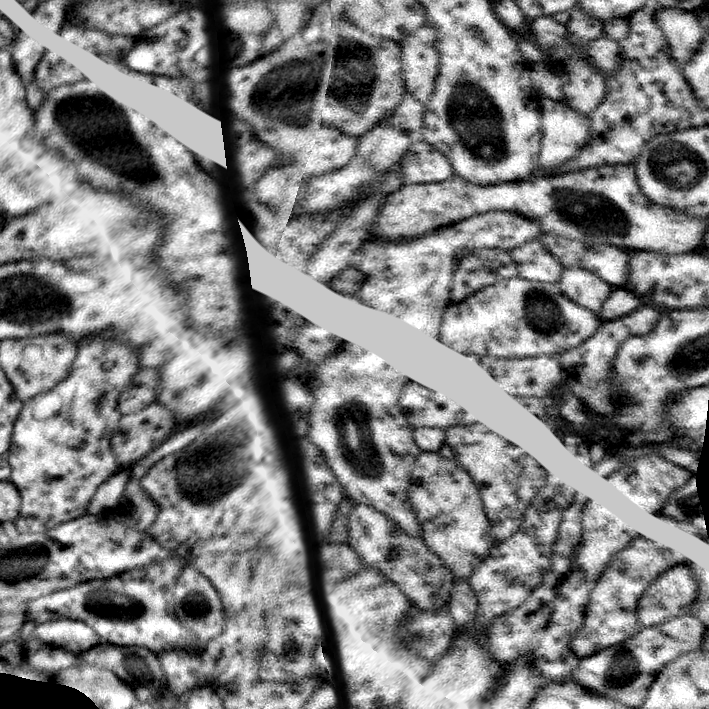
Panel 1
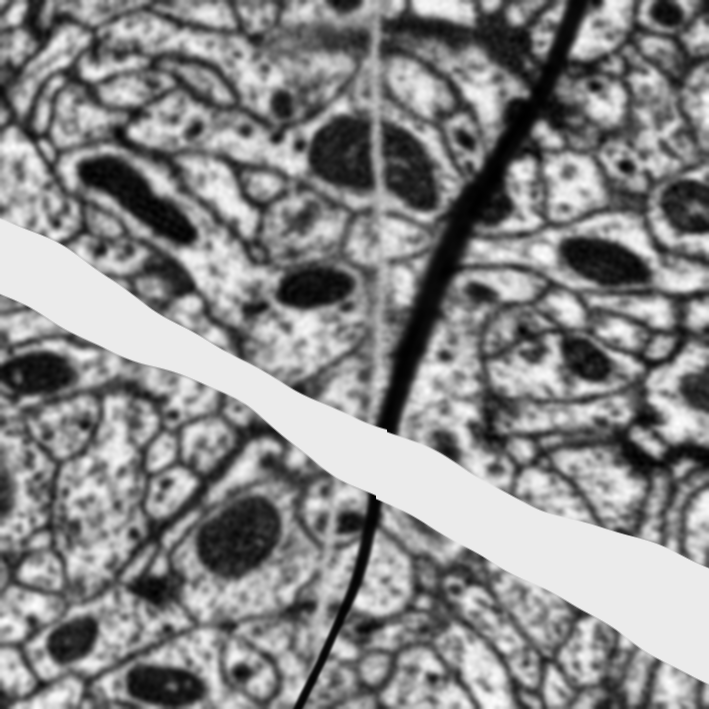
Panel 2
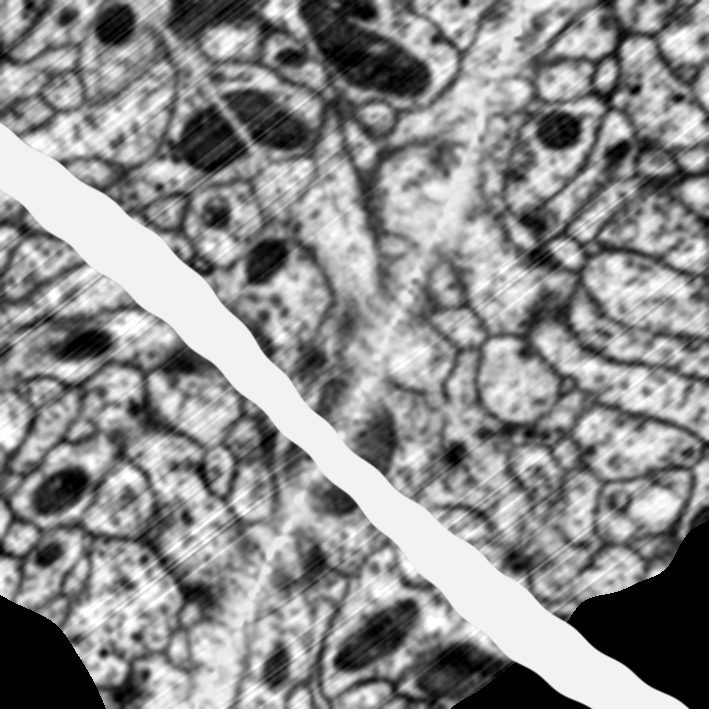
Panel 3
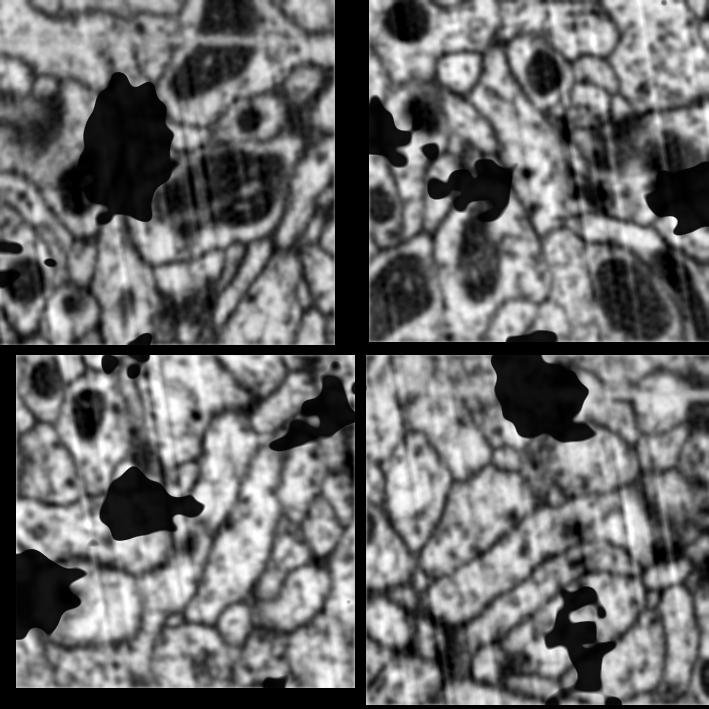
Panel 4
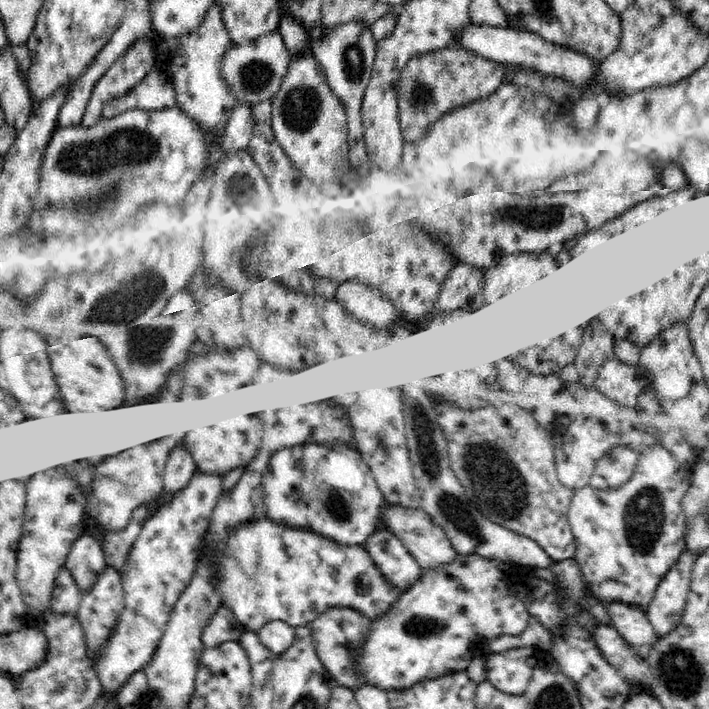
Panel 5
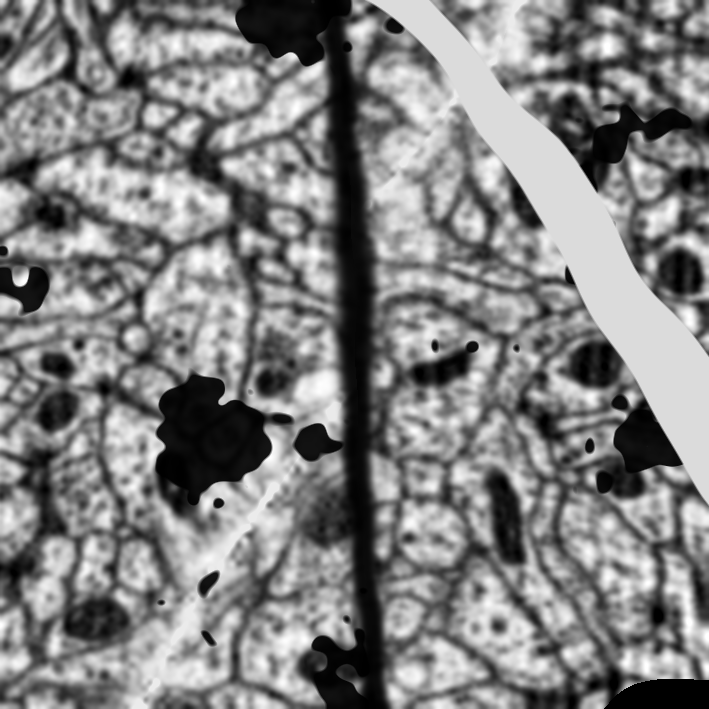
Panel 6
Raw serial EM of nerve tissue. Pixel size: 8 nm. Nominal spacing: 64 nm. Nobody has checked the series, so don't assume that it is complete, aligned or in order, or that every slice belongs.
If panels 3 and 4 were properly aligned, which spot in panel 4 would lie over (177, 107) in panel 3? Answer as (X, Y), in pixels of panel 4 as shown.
(278, 6)

